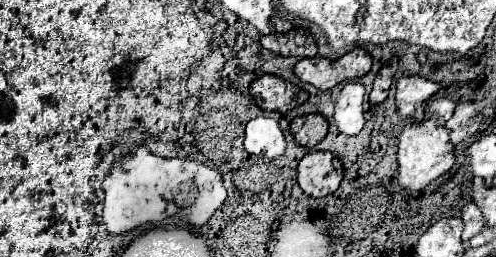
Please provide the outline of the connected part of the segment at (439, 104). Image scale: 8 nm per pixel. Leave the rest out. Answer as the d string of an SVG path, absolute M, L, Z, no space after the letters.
M432 98L428 102L428 108L430 112L434 112L438 116L438 124L444 124L446 120L450 120L450 116L454 114L454 102L448 100L448 98Z

